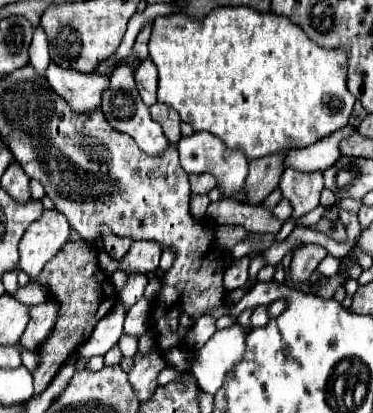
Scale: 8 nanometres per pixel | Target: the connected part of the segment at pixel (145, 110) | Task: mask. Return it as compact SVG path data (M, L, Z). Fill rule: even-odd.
M121 63L111 75L111 85L103 95L103 113L113 129L131 135L135 139L135 143L141 147L141 151L145 151L147 155L161 155L171 147L161 125L151 119L149 107L141 101L141 95L135 87L135 81L133 81L133 71L125 63Z

